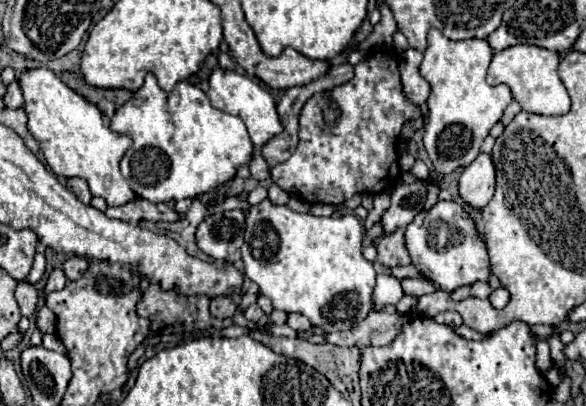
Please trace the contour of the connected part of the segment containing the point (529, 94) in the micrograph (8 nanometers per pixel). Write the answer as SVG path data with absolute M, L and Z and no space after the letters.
M528 44L510 46L494 54L492 64L488 68L486 82L490 86L506 84L512 90L514 100L518 100L518 104L526 112L534 112L542 116L562 116L570 110L570 96L562 80L558 78L558 64L560 64L558 52L540 48L540 46L528 46Z

